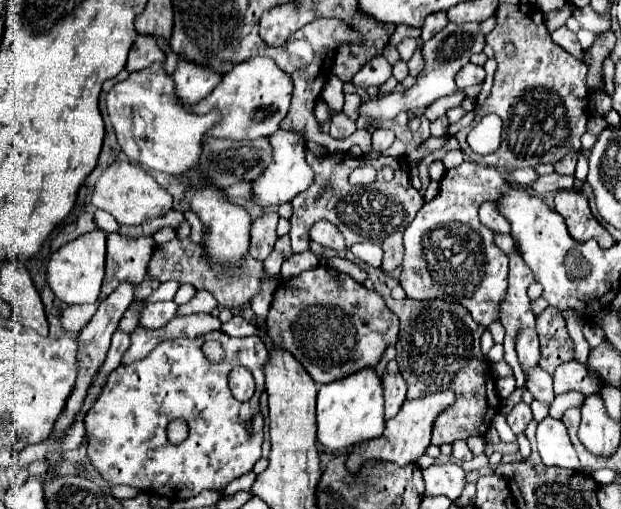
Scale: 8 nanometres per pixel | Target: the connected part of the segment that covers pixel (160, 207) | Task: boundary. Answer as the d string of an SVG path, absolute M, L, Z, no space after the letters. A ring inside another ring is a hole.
M116 161L98 179L92 193L92 205L112 213L120 225L138 225L142 221L166 215L172 209L172 195L166 189L162 189L154 181L154 177L146 173L140 165Z

